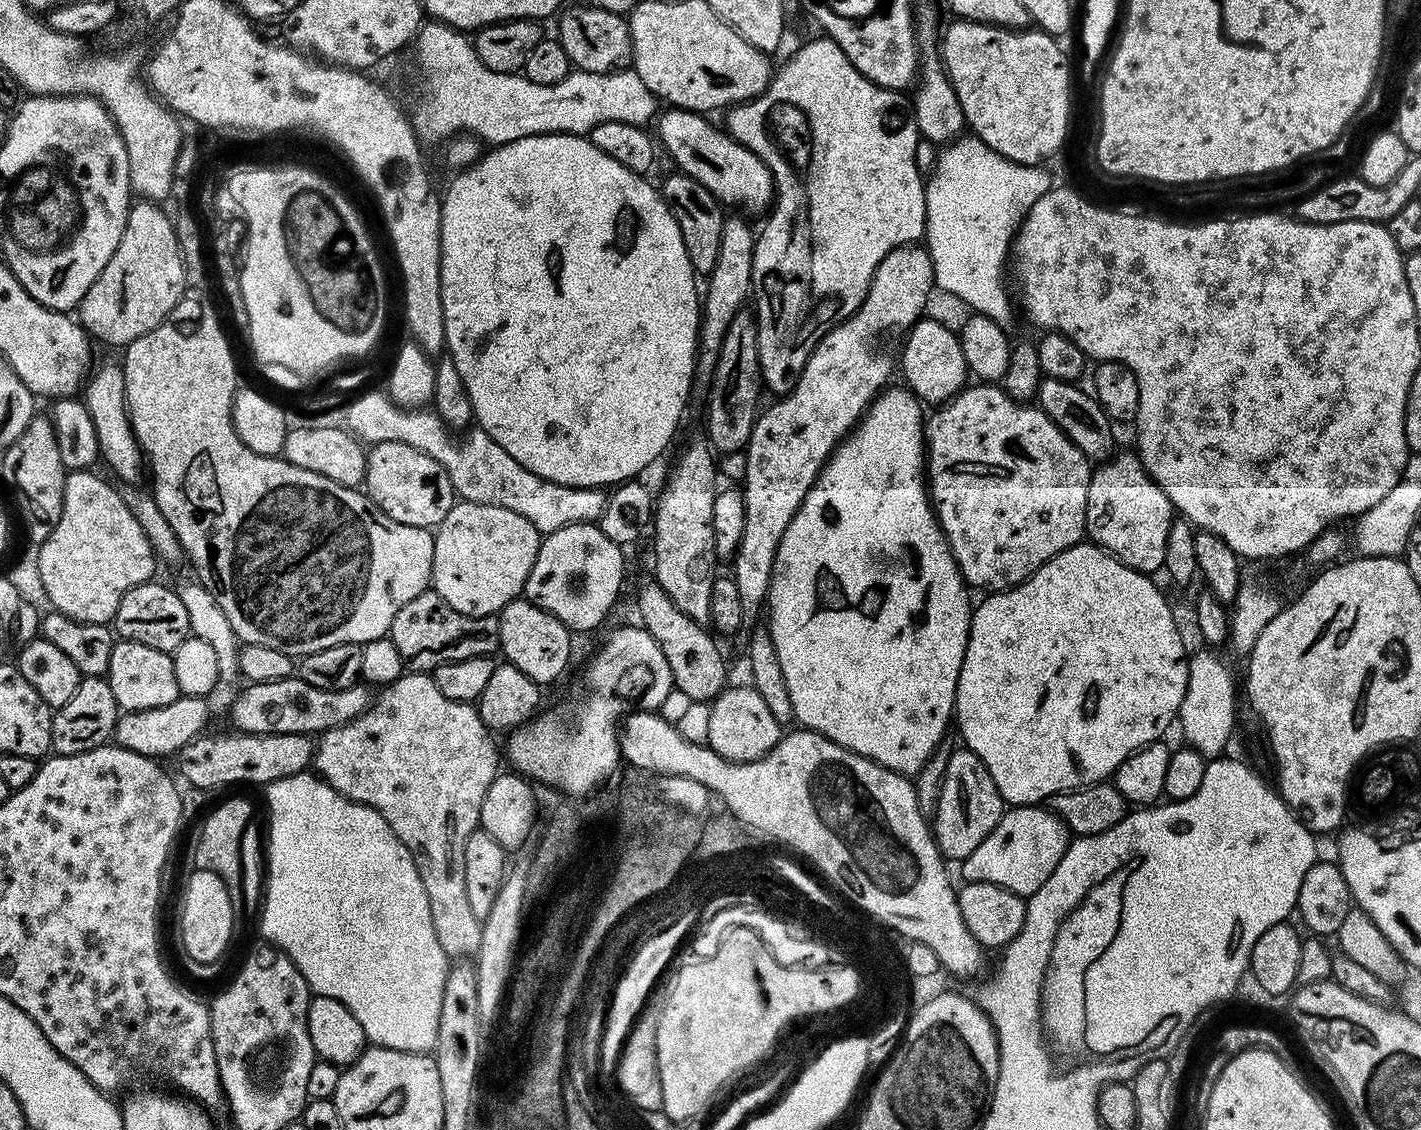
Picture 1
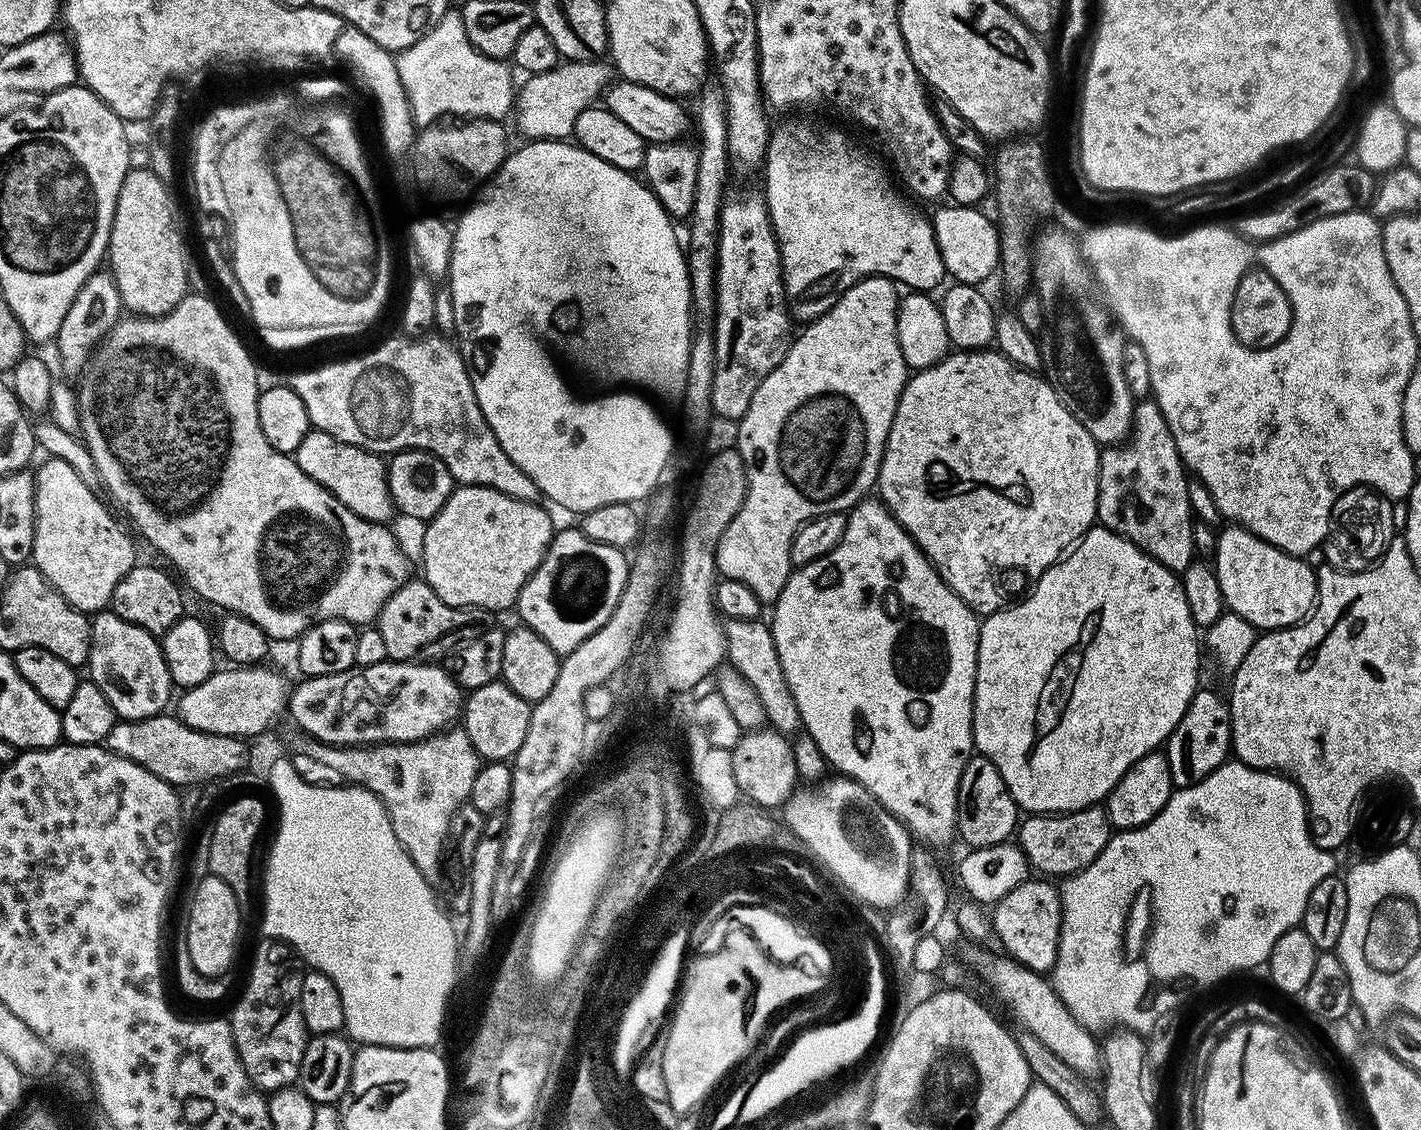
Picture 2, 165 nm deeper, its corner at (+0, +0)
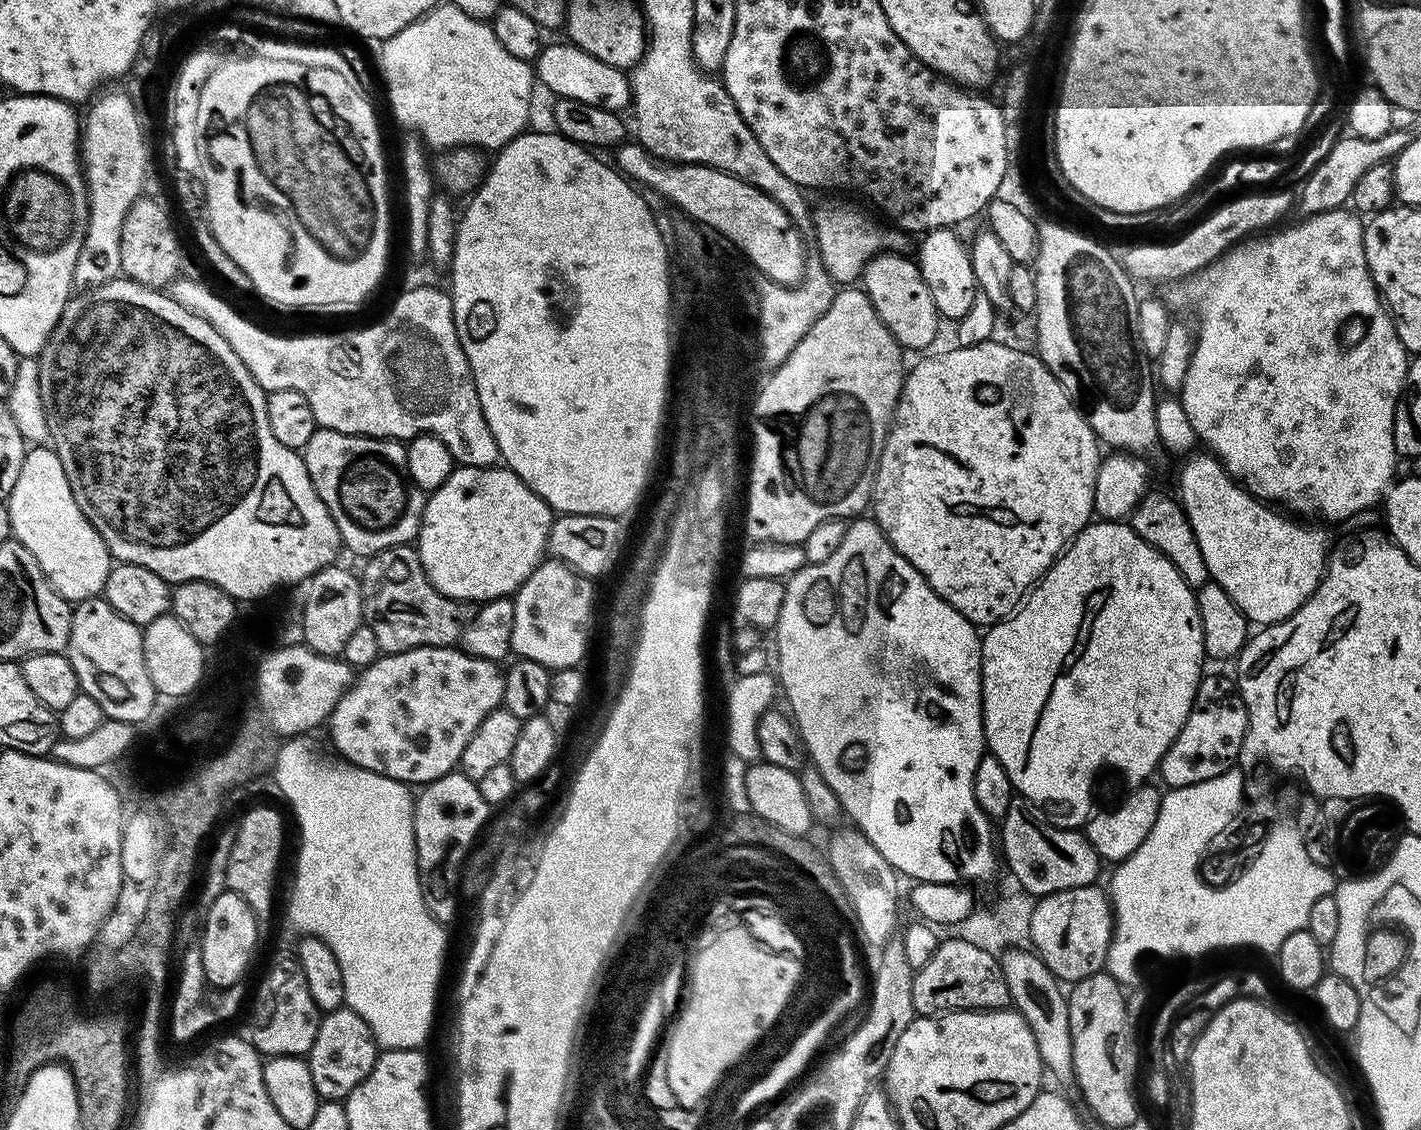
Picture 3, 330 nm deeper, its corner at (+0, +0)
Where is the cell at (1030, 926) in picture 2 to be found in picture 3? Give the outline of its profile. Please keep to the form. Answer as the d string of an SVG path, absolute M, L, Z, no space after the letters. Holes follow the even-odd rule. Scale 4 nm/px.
M1087 884L1058 890L1035 901L1028 940L1035 954L1058 981L1075 982L1090 978L1090 974L1101 971L1107 965L1112 921L1112 902L1103 887Z

